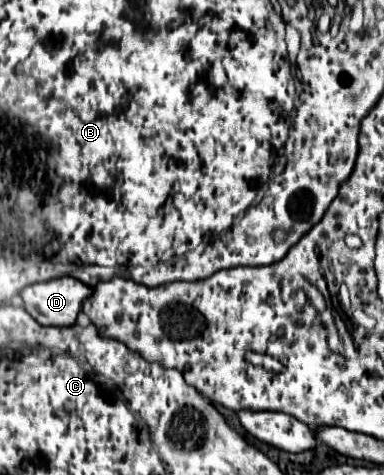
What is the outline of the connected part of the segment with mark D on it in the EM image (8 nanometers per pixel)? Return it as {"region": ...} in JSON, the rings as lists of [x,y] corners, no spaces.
{"region":[[[63,276],[59,280],[31,284],[21,292],[25,310],[41,324],[73,326],[87,296],[93,294],[83,282]]]}

